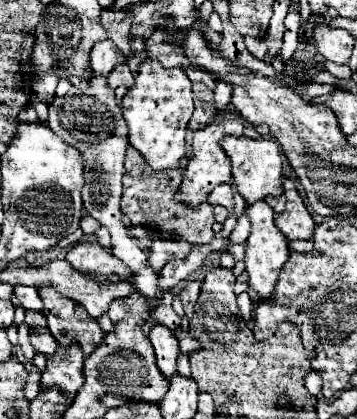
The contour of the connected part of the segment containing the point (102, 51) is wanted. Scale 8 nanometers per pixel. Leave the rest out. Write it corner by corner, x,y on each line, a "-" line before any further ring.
103,40
103,42
97,42
93,46
93,52
91,52
91,70
93,70
93,74
107,76
113,70
113,66
117,66
121,62
123,62
123,56
111,40

